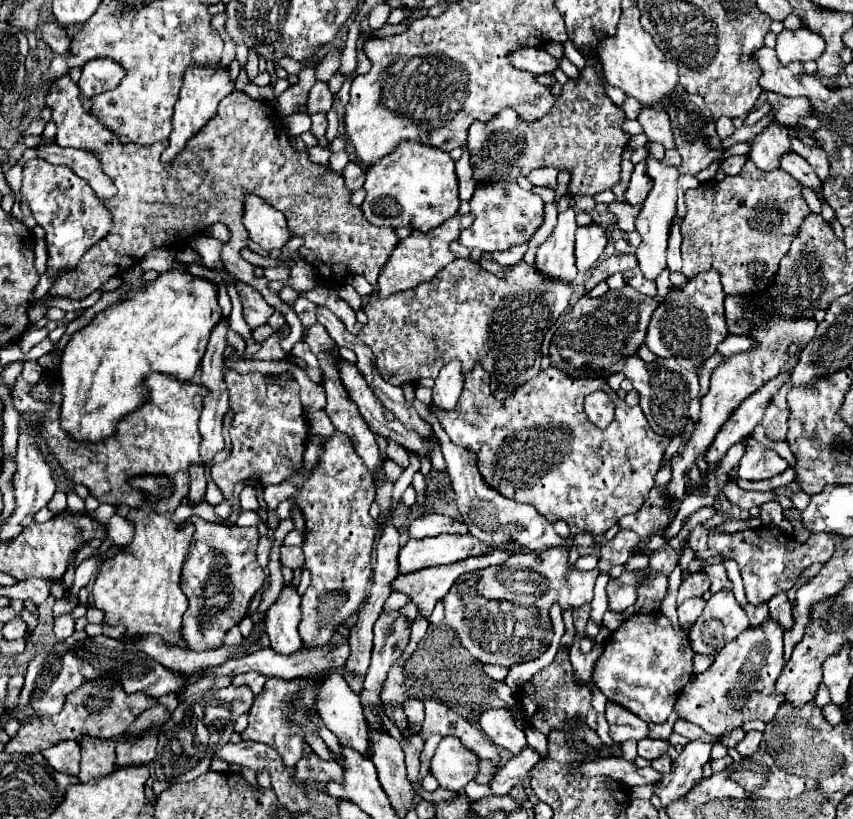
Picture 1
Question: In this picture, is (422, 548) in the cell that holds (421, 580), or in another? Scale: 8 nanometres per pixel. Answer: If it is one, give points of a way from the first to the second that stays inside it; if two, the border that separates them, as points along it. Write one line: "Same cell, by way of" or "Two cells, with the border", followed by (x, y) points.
Two cells, with the border (400, 574), (415, 573), (420, 571), (420, 569), (428, 567), (452, 564), (468, 557), (483, 556), (483, 554), (491, 552), (496, 547)

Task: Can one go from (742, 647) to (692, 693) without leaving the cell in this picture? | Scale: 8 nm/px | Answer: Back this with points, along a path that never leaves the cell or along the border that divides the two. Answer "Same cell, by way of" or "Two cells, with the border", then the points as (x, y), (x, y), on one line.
Same cell, by way of (731, 673), (718, 680)

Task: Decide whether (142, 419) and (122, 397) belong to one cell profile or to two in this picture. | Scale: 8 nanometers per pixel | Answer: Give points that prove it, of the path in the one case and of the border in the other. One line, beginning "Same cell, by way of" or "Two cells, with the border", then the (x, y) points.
Two cells, with the border (107, 439), (116, 433), (118, 423), (126, 415), (137, 411), (148, 401), (149, 391), (145, 380), (153, 372)

